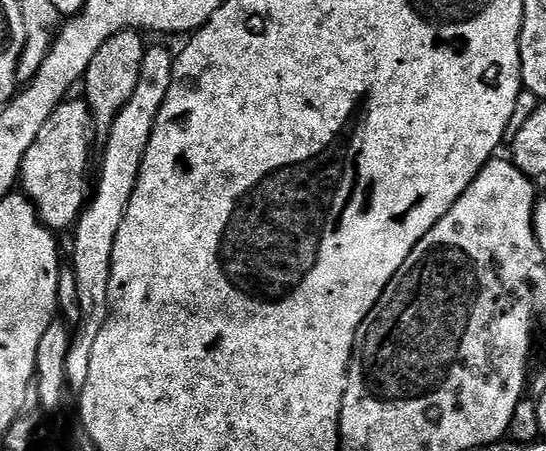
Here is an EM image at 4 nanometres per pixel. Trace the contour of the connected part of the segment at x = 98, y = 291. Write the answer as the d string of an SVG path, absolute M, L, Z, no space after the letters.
M161 45L148 46L141 63L141 72L132 97L122 107L106 132L105 151L99 167L99 184L94 184L93 194L83 208L78 223L73 228L75 244L71 247L69 265L77 281L77 301L79 302L79 322L71 331L69 353L65 357L65 371L68 384L72 388L82 388L89 377L89 360L93 357L93 345L101 333L109 313L109 277L113 265L113 245L117 241L117 229L125 221L125 209L133 197L137 177L141 171L141 161L152 136L156 115L168 95L172 83L174 54Z

